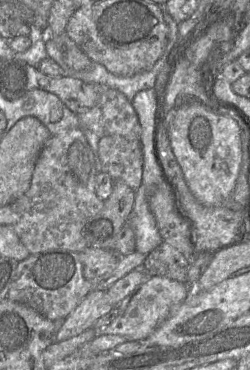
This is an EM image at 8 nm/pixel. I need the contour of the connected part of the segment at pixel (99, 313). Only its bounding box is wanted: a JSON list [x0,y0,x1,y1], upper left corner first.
[55,291,114,341]

